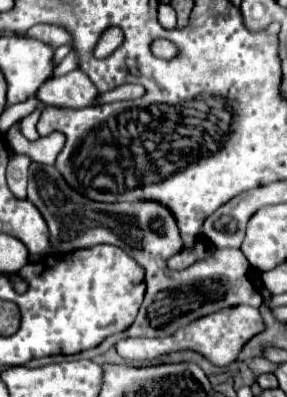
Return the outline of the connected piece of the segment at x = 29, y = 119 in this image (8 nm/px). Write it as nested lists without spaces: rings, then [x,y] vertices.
[[[35,110],[30,115],[22,118],[22,120],[18,120],[16,124],[18,124],[18,128],[20,128],[20,132],[24,134],[24,136],[38,136],[38,132],[36,132],[36,124],[40,118],[41,110]]]

